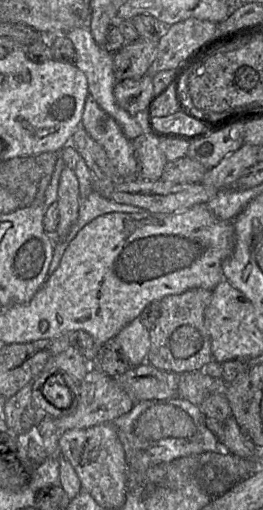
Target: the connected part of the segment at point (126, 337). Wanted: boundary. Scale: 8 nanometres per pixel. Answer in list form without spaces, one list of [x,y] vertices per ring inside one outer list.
[[[140,318],[128,323],[115,338],[132,367],[147,362],[151,344],[150,331],[142,324]]]

